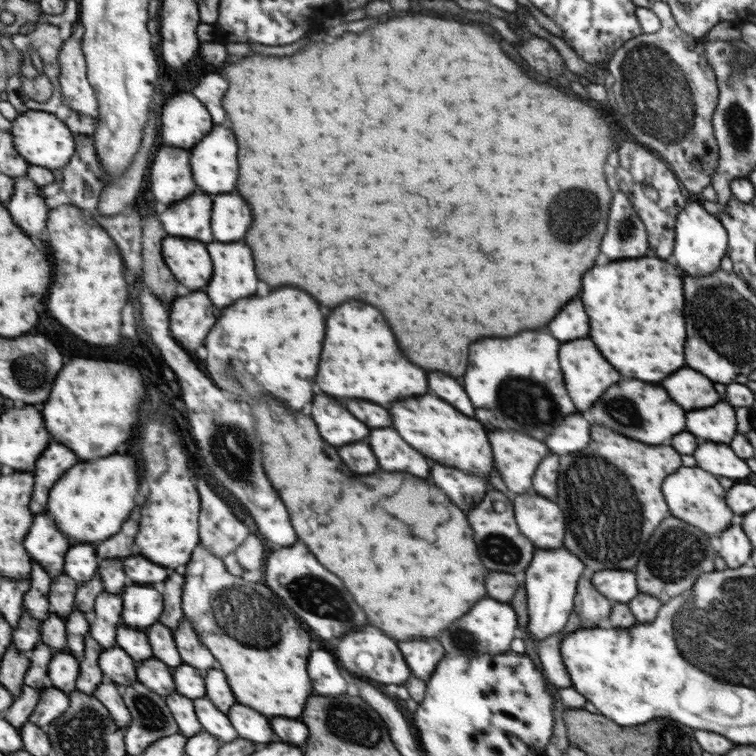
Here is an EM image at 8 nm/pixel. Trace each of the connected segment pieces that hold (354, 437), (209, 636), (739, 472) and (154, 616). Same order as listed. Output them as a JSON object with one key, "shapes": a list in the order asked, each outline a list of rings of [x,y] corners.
{"shapes":[[[[316,396],[312,406],[312,416],[322,428],[322,436],[334,446],[344,446],[350,442],[364,440],[368,436],[368,426],[354,418],[342,404],[330,396]]],[[[206,546],[198,548],[198,552],[194,554],[194,560],[188,564],[187,568],[184,603],[186,619],[190,619],[194,623],[199,635],[202,636],[203,643],[208,645],[210,652],[222,664],[222,672],[226,674],[228,684],[230,684],[232,692],[236,694],[236,700],[240,704],[246,704],[246,706],[258,710],[264,716],[298,718],[304,710],[308,696],[312,694],[312,684],[310,684],[310,678],[306,672],[306,664],[308,664],[308,656],[310,656],[308,630],[282,604],[281,597],[273,589],[262,586],[262,582],[248,582],[242,577],[230,574],[225,563],[218,556],[214,556]]],[[[700,444],[694,452],[694,458],[698,460],[700,468],[706,468],[706,472],[714,472],[716,476],[746,481],[748,474],[751,474],[746,459],[734,454],[726,444]]],[[[128,586],[124,622],[132,628],[148,630],[165,614],[165,596],[152,586]]]]}

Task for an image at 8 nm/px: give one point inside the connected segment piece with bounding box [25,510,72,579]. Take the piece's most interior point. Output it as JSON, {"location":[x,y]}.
{"location":[50,546]}

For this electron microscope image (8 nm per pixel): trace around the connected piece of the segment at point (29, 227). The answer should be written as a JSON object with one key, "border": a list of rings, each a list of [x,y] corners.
{"border":[[[17,178],[16,196],[11,198],[14,218],[32,238],[40,238],[49,229],[50,208],[42,187],[33,178]]]}

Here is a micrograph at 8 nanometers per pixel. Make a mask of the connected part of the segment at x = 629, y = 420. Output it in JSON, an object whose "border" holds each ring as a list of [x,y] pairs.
{"border":[[[622,380],[622,384],[610,388],[610,392],[606,392],[606,396],[594,406],[594,412],[590,414],[594,422],[600,422],[646,444],[670,444],[672,436],[686,428],[686,412],[674,400],[670,400],[666,390],[640,380]]]}

